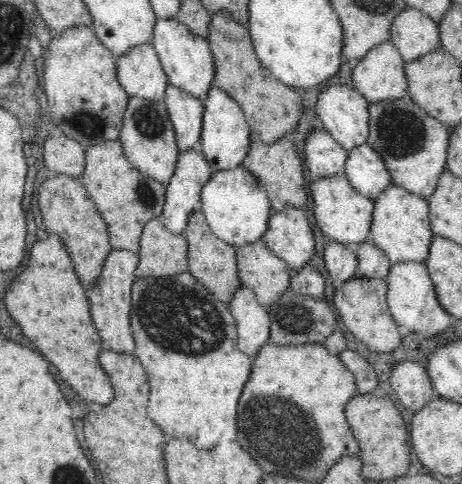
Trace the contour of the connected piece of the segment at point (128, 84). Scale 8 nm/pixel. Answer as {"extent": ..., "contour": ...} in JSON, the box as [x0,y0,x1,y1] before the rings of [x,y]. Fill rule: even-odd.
{"extent":[114,43,168,102],"contour":[[[151,43],[135,45],[119,54],[114,65],[117,79],[127,95],[163,102],[168,77]]]}

